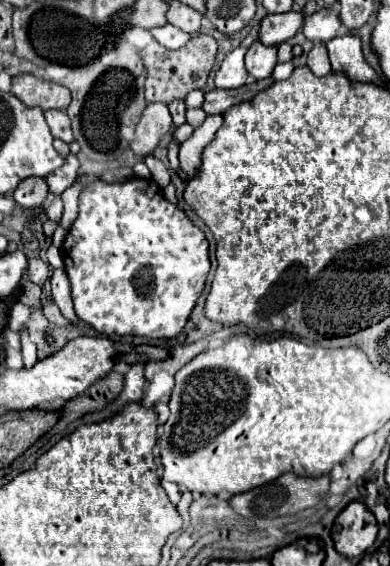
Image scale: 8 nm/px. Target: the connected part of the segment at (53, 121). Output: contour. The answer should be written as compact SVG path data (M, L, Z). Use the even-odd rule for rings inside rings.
M46 110L44 112L46 124L50 126L50 132L54 138L60 138L64 142L72 142L72 130L70 130L70 118L62 110Z

